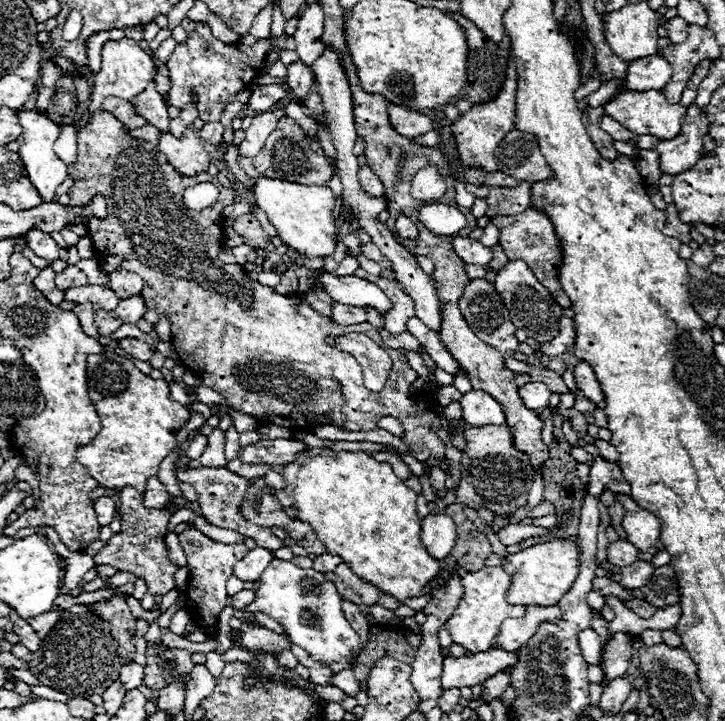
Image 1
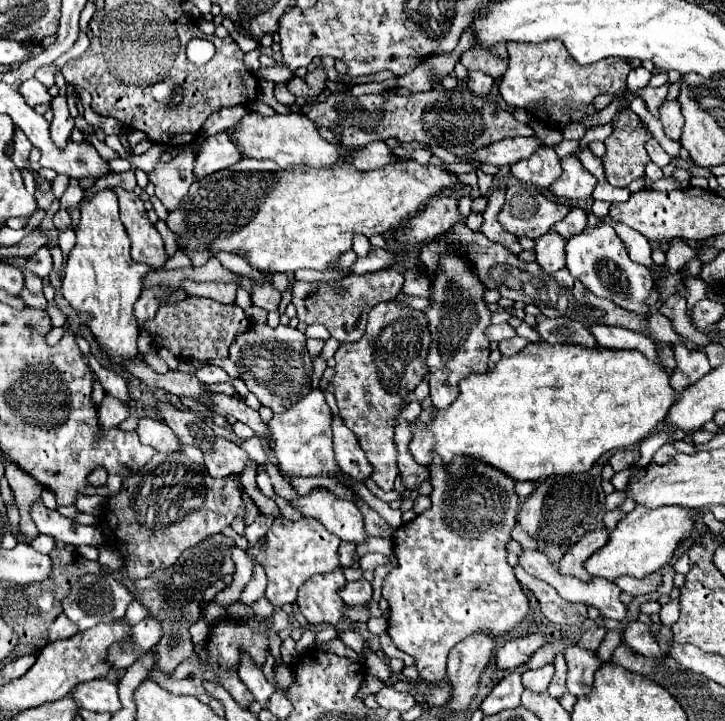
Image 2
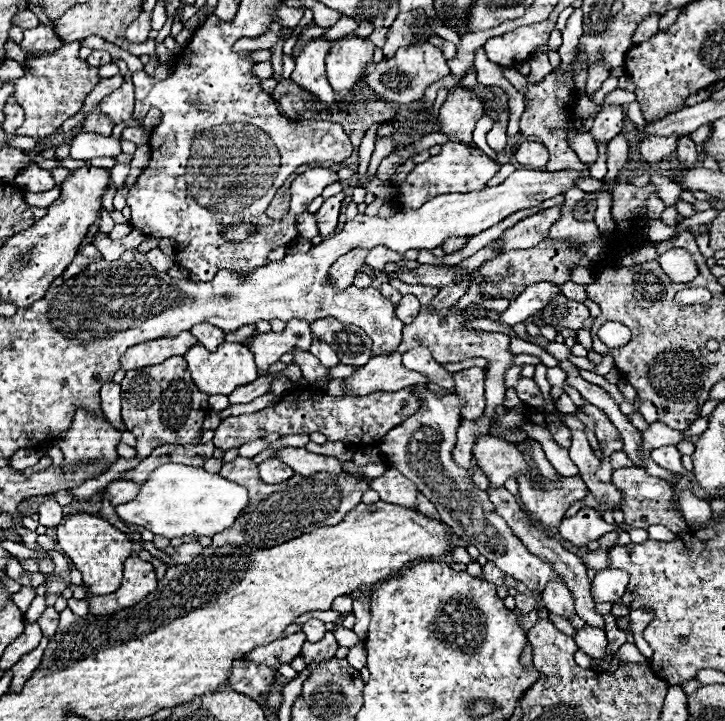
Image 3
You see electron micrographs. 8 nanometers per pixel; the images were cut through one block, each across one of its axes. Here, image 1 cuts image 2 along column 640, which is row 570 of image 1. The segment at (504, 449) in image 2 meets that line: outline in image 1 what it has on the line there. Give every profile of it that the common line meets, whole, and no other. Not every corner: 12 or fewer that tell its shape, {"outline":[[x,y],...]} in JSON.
{"outline":[[304,450],[284,492],[400,602],[440,574],[416,492],[368,452]]}

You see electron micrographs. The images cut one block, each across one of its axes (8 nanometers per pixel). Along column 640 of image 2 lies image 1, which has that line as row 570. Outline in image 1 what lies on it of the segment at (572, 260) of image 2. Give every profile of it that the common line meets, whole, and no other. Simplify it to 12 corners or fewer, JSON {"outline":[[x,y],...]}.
{"outline":[[274,558],[260,610],[332,674],[354,668],[360,636],[334,582]]}

